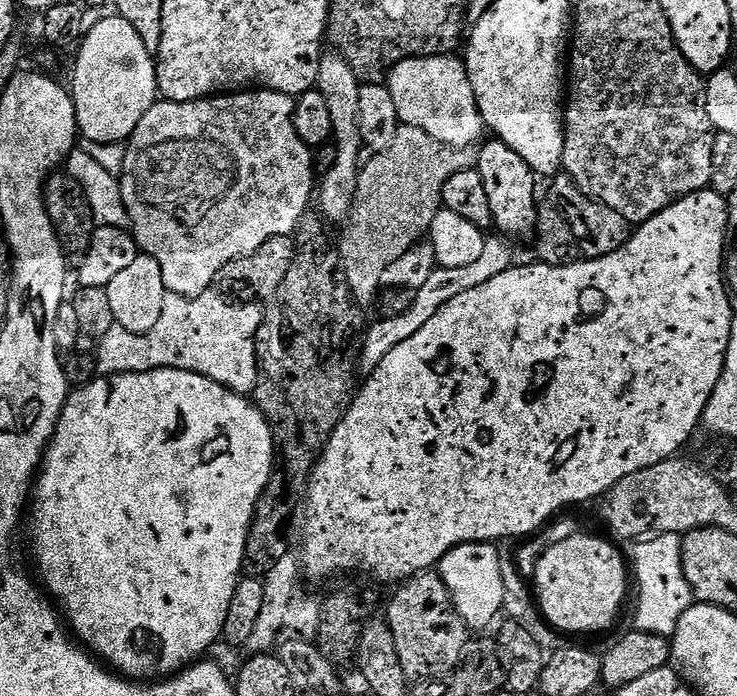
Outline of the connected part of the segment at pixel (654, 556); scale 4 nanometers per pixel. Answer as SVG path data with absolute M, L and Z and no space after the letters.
M657 536L647 542L636 542L631 545L630 568L634 573L635 587L636 584L640 587L635 624L639 631L658 634L665 638L671 637L682 614L686 614L686 610L694 603L692 591L682 570L680 541L680 536Z

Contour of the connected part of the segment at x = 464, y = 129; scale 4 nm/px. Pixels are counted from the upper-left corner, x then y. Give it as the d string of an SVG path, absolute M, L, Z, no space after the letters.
M445 54L398 62L387 73L386 87L400 124L418 126L418 130L426 130L426 134L438 142L468 150L485 139L486 129L480 107L476 105L465 61L456 58L455 55Z

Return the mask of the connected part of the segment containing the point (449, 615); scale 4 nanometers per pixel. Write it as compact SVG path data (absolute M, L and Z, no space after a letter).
M435 571L421 572L401 583L388 604L386 623L394 634L402 670L409 678L447 674L460 663L469 647L470 629L452 605L444 579Z

